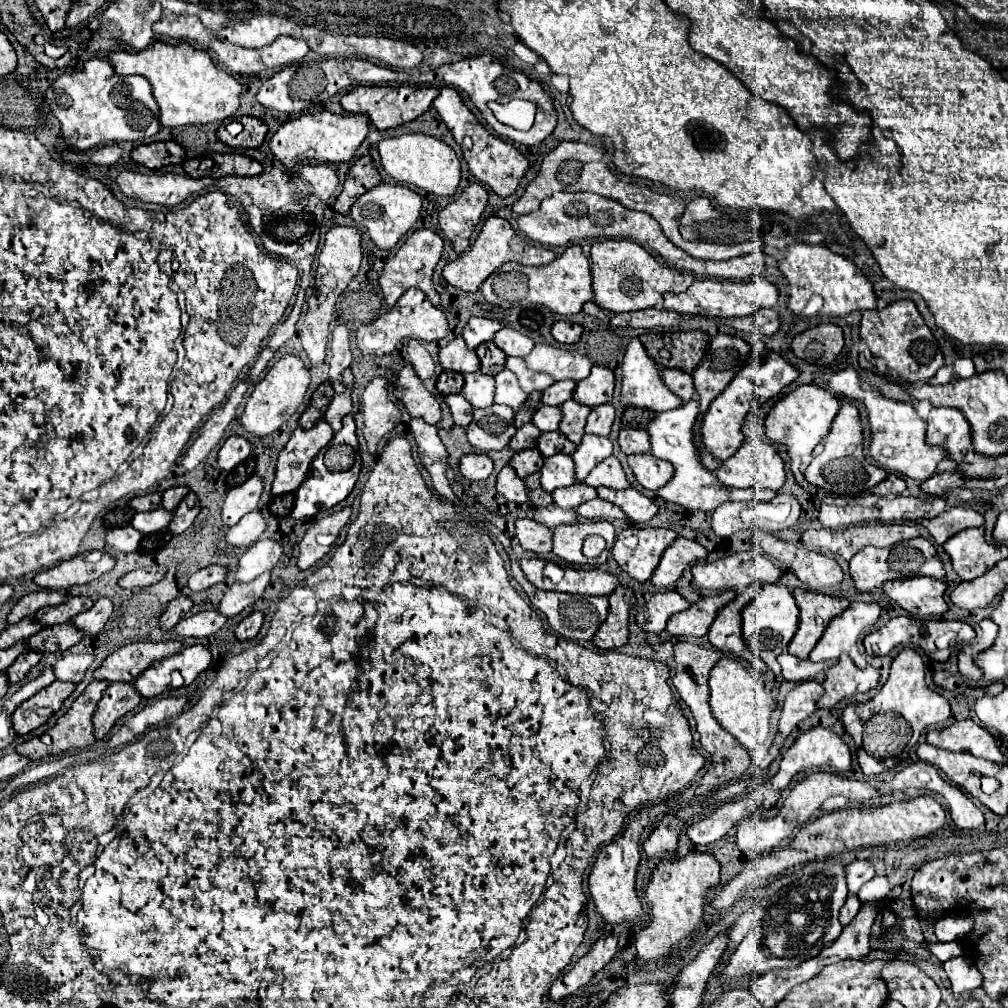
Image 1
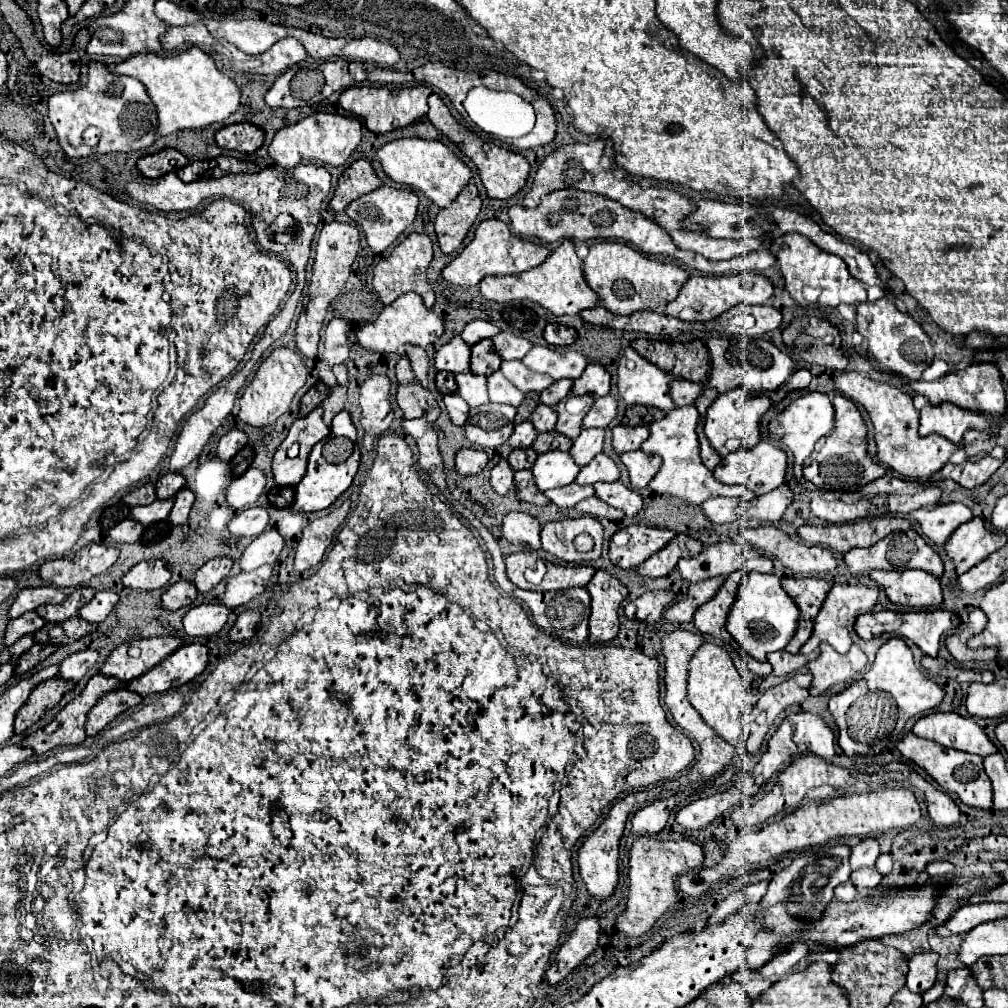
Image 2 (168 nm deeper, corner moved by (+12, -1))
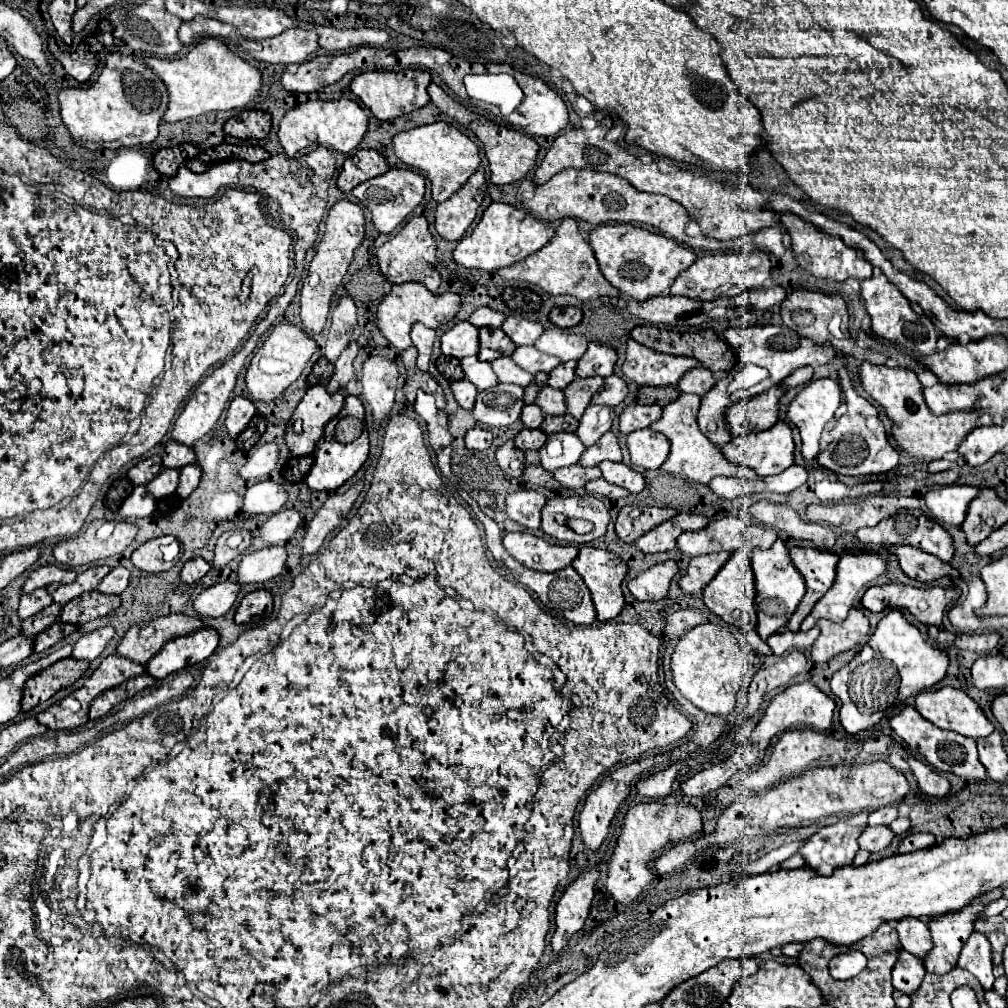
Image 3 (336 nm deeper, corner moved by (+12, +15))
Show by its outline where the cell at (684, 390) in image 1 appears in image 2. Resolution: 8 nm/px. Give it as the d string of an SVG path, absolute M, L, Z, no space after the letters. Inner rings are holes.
M678 378L670 386L670 394L672 394L672 400L676 406L688 406L688 404L696 402L696 396L700 396L700 388L702 388L702 384Z

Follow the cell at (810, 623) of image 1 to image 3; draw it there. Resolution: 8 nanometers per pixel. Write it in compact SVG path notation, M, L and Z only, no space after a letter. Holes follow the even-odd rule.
M790 548L790 558L806 582L804 600L800 608L796 608L796 612L792 614L792 620L788 620L786 624L788 630L796 632L802 620L812 612L814 604L820 600L820 596L832 586L838 556L832 552L816 550L816 548Z

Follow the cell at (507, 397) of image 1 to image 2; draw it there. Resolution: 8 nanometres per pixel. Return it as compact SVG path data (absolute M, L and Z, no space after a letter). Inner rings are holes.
M500 370L488 376L488 394L490 402L510 404L510 406L520 406L524 400L524 394L512 382L508 382Z

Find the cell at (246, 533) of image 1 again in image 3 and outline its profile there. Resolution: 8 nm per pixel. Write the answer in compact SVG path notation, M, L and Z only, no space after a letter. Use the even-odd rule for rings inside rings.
M258 482L244 494L244 510L248 514L276 514L286 504L286 492L274 482Z

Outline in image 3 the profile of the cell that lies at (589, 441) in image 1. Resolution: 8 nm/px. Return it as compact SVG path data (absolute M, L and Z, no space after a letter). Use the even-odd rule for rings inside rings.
M588 406L580 418L576 436L588 448L588 446L596 444L604 432L610 430L612 418L614 418L614 410L610 406Z

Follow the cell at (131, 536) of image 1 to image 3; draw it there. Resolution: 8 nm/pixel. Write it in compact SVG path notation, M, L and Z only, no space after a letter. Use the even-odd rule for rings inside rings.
M136 486L134 492L124 500L120 508L120 518L144 518L154 512L154 498L148 494L146 486Z

